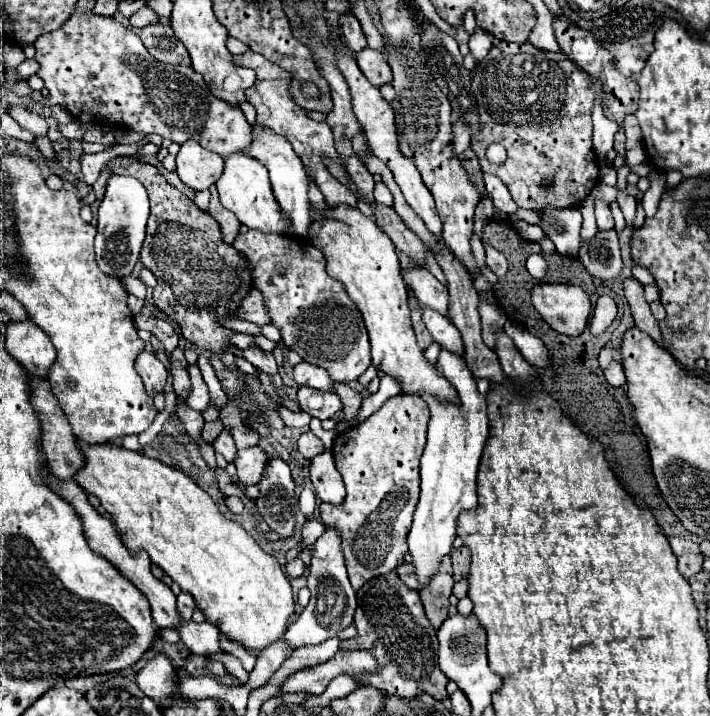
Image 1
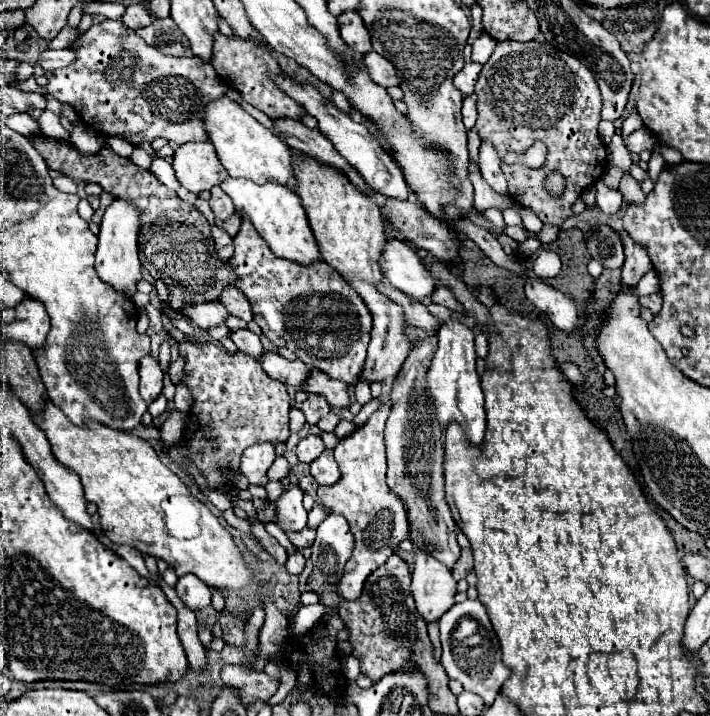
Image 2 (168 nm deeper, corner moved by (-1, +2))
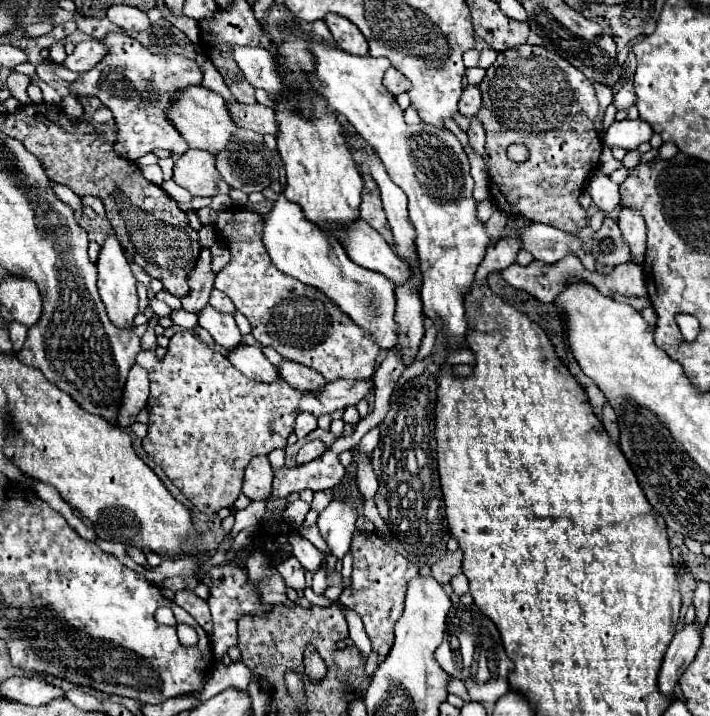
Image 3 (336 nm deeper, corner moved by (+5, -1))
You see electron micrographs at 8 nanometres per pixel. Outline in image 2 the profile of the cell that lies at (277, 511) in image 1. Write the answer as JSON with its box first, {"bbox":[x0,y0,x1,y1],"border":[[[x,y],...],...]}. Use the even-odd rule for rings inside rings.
{"bbox":[274,484,306,532],"border":[[[288,484],[274,502],[276,524],[288,532],[300,532],[306,526],[306,510],[302,506],[302,490],[298,484]]]}

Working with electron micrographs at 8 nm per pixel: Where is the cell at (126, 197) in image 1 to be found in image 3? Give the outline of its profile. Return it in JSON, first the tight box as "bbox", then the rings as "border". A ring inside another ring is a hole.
{"bbox":[98,237,138,329],"border":[[[108,237],[102,251],[100,251],[100,257],[98,257],[98,291],[100,291],[100,297],[106,305],[106,313],[108,317],[112,319],[112,323],[116,327],[122,327],[122,329],[134,329],[134,317],[138,315],[138,293],[136,293],[136,279],[130,271],[130,265],[124,257],[124,251],[120,247],[120,243],[116,241],[116,237]]]}

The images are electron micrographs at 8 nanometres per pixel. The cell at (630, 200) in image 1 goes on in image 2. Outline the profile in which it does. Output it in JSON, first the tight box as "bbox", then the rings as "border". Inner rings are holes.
{"bbox":[608,134,632,176],"border":[[[614,134],[612,142],[608,144],[608,162],[610,162],[610,166],[624,170],[624,176],[630,174],[632,160],[630,160],[630,154],[626,152],[626,144],[624,144],[620,134]]]}

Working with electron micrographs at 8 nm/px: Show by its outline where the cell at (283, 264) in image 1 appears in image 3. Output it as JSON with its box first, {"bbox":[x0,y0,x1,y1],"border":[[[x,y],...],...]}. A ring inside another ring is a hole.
{"bbox":[214,205,380,381],"border":[[[232,205],[218,215],[214,227],[218,239],[224,239],[230,251],[230,261],[216,275],[214,287],[226,293],[236,309],[246,315],[252,327],[252,337],[262,347],[274,347],[284,359],[318,371],[326,381],[370,379],[374,375],[380,349],[376,349],[372,339],[356,329],[356,325],[348,321],[348,315],[344,315],[322,291],[290,279],[290,275],[284,275],[274,267],[262,243],[262,215]]]}

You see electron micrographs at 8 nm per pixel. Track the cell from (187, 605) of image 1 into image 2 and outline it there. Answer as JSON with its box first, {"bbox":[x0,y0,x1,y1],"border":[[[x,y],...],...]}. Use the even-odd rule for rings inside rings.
{"bbox":[174,576,212,612],"border":[[[182,576],[182,578],[178,578],[178,584],[174,588],[176,588],[180,600],[184,602],[184,606],[190,608],[192,612],[200,612],[200,610],[210,606],[212,592],[196,576]]]}

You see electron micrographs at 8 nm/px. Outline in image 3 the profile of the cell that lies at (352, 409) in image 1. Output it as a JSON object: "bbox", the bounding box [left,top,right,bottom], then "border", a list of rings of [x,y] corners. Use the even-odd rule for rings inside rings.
{"bbox":[278,359,326,391],"border":[[[284,359],[280,363],[280,367],[278,367],[278,373],[280,373],[280,377],[286,383],[290,383],[292,387],[302,389],[302,391],[306,391],[306,389],[316,391],[316,387],[324,387],[326,385],[326,381],[324,381],[324,377],[320,373],[316,373],[316,371],[304,367],[300,363],[294,363],[294,361],[286,361]]]}

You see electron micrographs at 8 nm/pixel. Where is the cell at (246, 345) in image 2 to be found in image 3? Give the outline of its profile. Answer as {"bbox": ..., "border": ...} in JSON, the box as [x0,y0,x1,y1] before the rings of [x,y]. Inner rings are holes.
{"bbox":[198,305,242,349],"border":[[[206,305],[200,313],[198,313],[198,323],[212,335],[212,339],[222,345],[224,349],[232,349],[236,345],[242,343],[242,335],[234,323],[232,315],[224,315],[218,313],[212,305]]]}

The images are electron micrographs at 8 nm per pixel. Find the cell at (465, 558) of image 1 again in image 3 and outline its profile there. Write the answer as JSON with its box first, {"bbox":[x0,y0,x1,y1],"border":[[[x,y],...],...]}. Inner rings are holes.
{"bbox":[432,549,462,583],"border":[[[460,549],[454,553],[448,551],[440,561],[432,565],[432,577],[438,583],[450,583],[450,579],[458,573],[462,573],[462,551]]]}

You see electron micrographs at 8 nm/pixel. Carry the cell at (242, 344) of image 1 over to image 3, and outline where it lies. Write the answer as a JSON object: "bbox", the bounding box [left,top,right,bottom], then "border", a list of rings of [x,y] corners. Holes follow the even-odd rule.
{"bbox":[170,309,198,329],"border":[[[184,309],[172,311],[170,319],[172,319],[172,323],[176,323],[176,325],[182,327],[182,329],[194,329],[194,327],[198,325],[198,317],[196,317],[194,313],[186,313]]]}

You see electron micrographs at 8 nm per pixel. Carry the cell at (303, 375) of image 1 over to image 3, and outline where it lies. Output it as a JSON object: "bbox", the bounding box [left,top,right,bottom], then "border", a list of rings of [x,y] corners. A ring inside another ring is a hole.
{"bbox":[228,345,278,383],"border":[[[238,345],[232,351],[228,351],[228,359],[238,371],[248,375],[250,379],[264,381],[264,383],[272,383],[272,379],[278,379],[276,367],[264,357],[260,347]]]}

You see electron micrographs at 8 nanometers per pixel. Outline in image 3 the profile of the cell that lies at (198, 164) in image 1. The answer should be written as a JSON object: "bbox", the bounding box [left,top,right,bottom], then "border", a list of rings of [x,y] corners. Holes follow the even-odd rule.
{"bbox":[174,149,230,197],"border":[[[188,149],[174,165],[174,181],[188,189],[194,197],[214,197],[218,193],[230,193],[230,187],[220,179],[220,173],[216,171],[216,165],[214,165],[214,155],[208,153],[208,151],[202,151],[202,149]]]}

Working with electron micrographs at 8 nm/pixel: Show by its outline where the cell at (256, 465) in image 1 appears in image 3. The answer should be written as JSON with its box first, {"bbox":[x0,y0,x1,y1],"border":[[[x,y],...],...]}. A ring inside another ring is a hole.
{"bbox":[242,457,274,501],"border":[[[268,457],[252,459],[252,463],[246,467],[242,495],[246,495],[250,501],[266,501],[272,495],[272,477],[274,471]]]}

